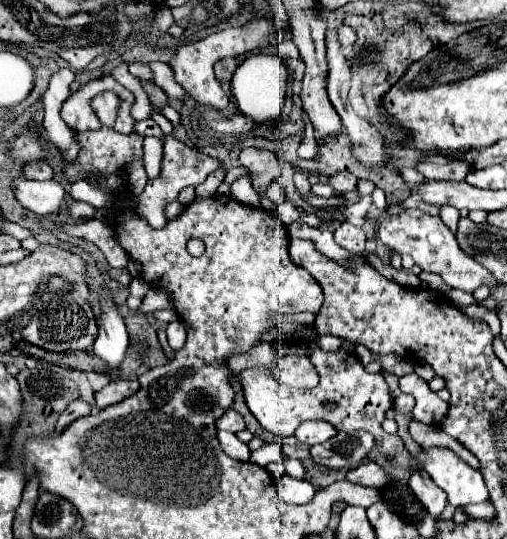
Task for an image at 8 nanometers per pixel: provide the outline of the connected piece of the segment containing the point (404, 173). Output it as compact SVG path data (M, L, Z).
M401 168L397 171L403 180L410 184L411 187L424 182L424 177L414 168Z

